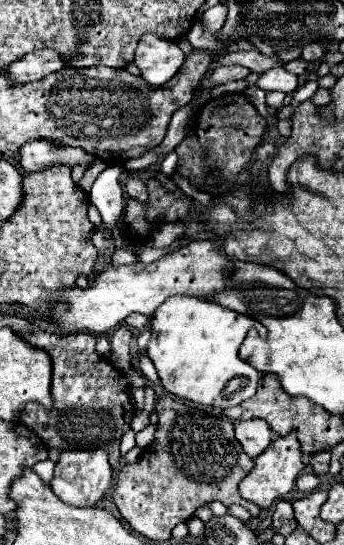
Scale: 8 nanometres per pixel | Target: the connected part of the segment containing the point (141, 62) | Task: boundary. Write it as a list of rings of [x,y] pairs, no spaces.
[[[145,34],[139,40],[133,62],[141,70],[141,78],[145,78],[151,86],[161,86],[179,72],[185,56],[177,42]]]

